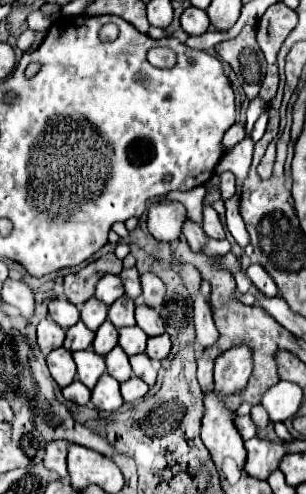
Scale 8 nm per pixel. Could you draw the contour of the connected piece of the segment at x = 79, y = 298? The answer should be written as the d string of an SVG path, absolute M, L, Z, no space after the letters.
M109 253L109 255L103 255L101 259L89 263L87 267L83 267L79 273L71 273L71 275L65 275L65 297L81 307L89 297L93 297L95 293L95 285L97 281L107 275L107 273L113 273L113 275L119 275L123 269L121 261Z

